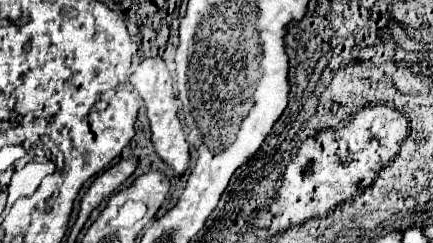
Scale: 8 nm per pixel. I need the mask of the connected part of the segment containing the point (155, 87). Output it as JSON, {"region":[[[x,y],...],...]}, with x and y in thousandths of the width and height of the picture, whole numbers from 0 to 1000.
{"region":[[[337,239],[328,247],[328,263],[314,280],[314,296],[300,313],[305,354],[314,362],[314,379],[328,395],[333,428],[337,428],[337,477],[346,494],[346,543],[351,543],[351,593],[360,634],[388,675],[397,683],[411,716],[425,716],[434,700],[434,667],[439,667],[439,601],[430,584],[430,551],[420,535],[420,510],[406,477],[411,436],[406,436],[406,395],[397,370],[397,313],[379,263],[374,239]]]}

